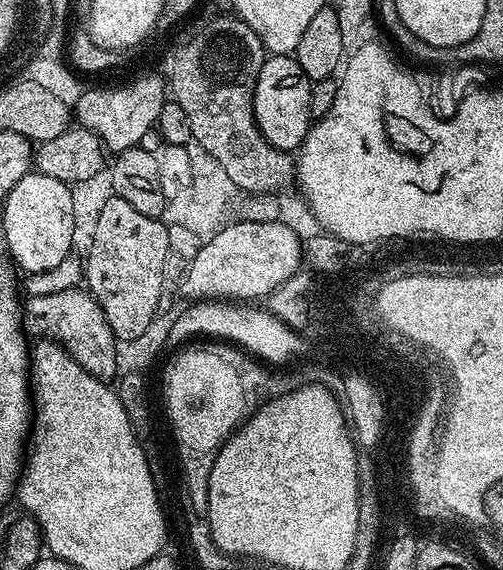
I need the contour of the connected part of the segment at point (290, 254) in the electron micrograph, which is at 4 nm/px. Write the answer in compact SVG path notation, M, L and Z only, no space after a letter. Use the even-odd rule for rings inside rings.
M248 218L235 222L228 222L213 238L204 240L201 250L197 250L193 266L189 266L181 281L188 301L259 302L263 300L259 292L268 293L268 288L273 288L295 267L296 256L303 244L298 234L289 225L283 224L282 219L265 221Z

